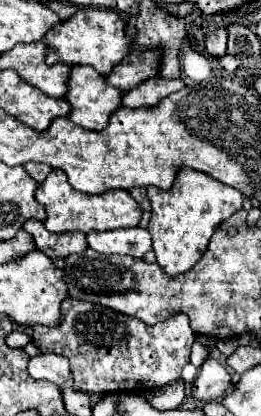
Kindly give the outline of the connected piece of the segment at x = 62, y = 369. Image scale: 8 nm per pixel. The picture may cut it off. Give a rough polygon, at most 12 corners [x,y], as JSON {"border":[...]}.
{"border":[[37,354],[29,376],[65,386],[69,360],[59,354]]}

